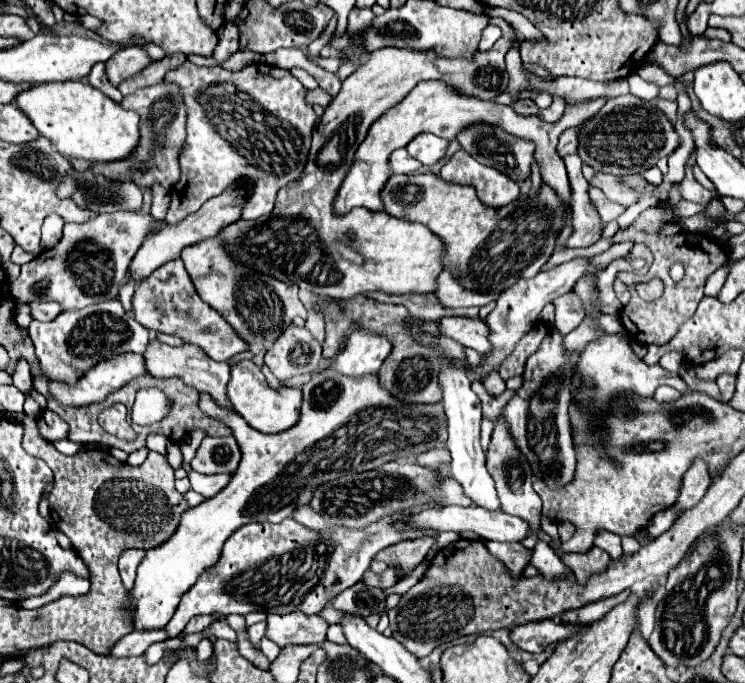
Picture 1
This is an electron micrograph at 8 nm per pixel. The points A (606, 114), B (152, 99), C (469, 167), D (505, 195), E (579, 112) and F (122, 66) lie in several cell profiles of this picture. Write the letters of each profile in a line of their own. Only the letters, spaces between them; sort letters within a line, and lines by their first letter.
A
B
C D
E
F

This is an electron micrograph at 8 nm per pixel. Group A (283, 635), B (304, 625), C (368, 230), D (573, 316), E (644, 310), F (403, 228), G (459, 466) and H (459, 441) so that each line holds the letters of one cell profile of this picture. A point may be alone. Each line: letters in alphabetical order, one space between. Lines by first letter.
A B
C F
D
E
G H

